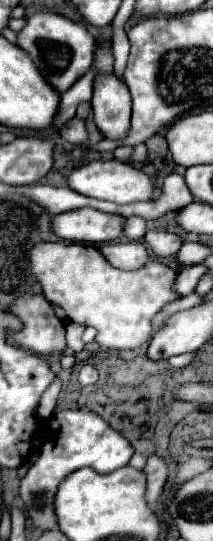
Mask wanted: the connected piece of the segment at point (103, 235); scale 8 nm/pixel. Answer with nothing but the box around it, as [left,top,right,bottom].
[53,209,125,245]

